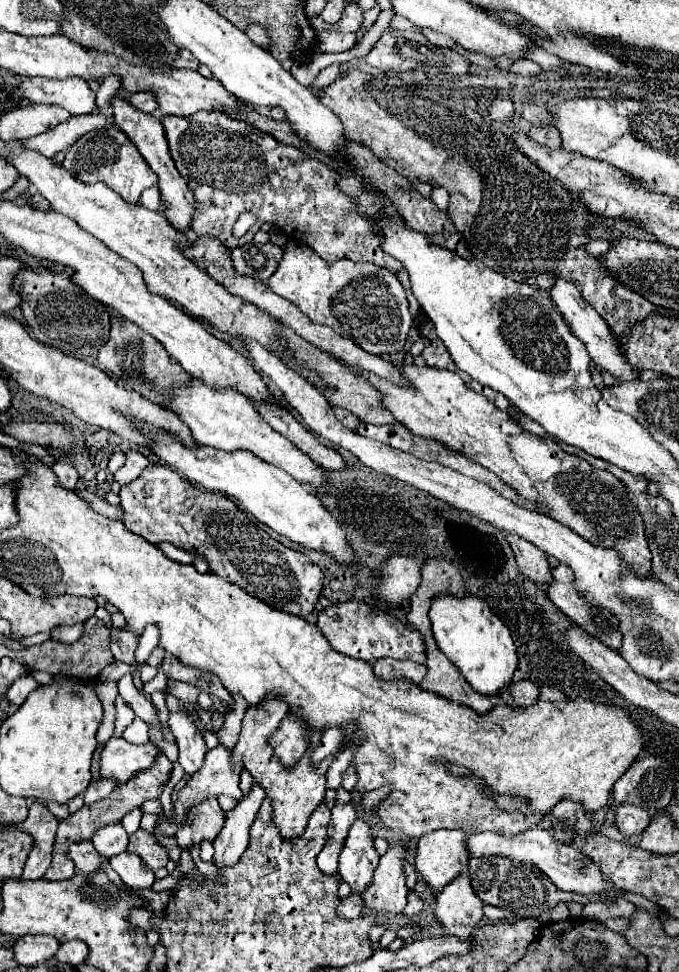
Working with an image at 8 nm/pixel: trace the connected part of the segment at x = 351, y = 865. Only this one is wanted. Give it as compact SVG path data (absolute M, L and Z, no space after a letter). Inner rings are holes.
M356 820L338 862L338 874L350 886L352 894L362 894L372 884L378 860L380 854L372 844L372 826L368 820Z

